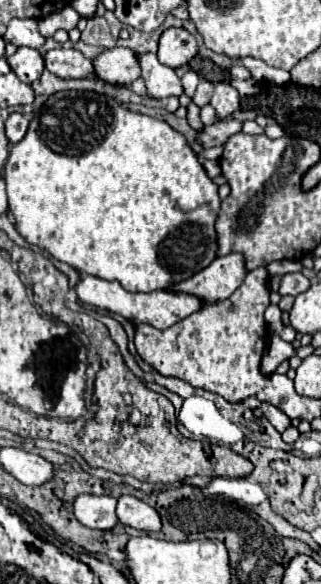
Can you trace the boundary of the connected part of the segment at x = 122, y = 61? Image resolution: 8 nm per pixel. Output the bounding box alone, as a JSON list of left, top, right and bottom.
[94,48,140,84]

